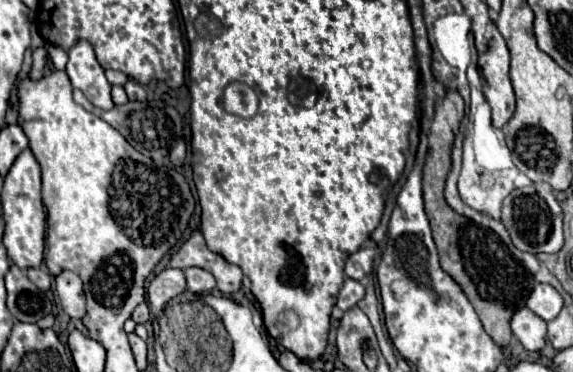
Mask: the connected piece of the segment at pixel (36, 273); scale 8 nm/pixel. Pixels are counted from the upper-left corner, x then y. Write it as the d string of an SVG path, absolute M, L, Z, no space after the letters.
M31 268L29 270L29 280L39 288L39 290L51 290L51 276L47 270L41 268Z

